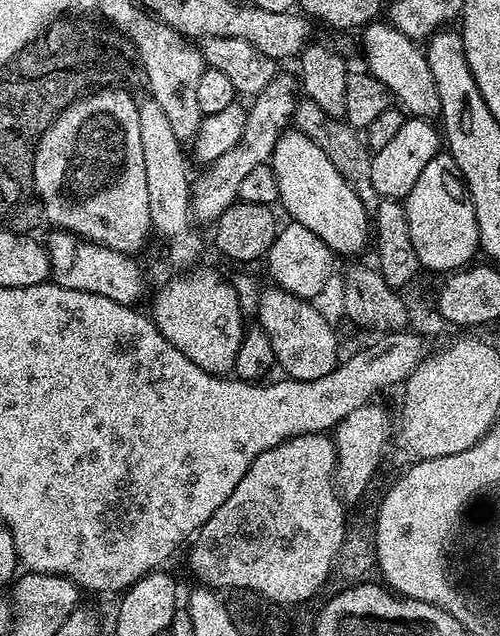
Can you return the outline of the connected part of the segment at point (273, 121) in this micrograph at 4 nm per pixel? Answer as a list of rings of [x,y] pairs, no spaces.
[[[282,71],[275,72],[274,78],[268,83],[268,87],[246,109],[246,122],[244,123],[244,135],[232,151],[224,151],[220,159],[209,162],[207,173],[197,174],[192,185],[190,203],[195,218],[214,223],[223,215],[229,205],[238,201],[240,182],[248,176],[252,167],[260,167],[267,164],[274,153],[278,142],[278,136],[291,124],[290,116],[294,113],[294,89],[296,93],[296,81]]]

